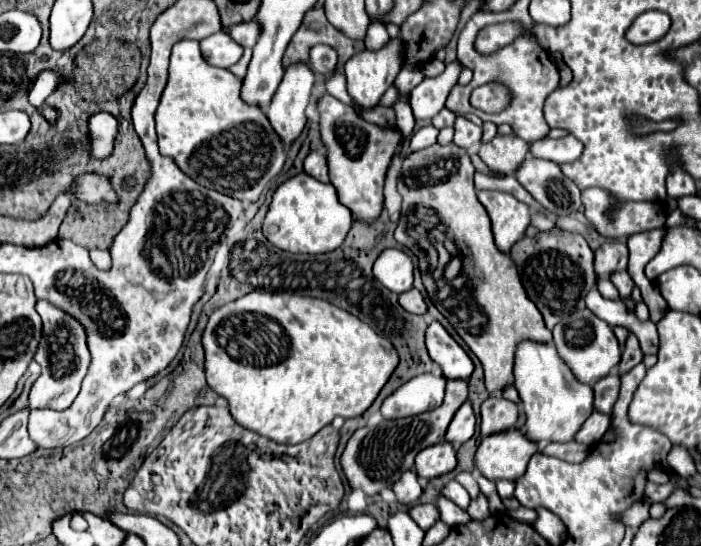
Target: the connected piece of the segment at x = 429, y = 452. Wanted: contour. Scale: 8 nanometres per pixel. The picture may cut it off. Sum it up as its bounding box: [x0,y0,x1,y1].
[416,442,456,480]

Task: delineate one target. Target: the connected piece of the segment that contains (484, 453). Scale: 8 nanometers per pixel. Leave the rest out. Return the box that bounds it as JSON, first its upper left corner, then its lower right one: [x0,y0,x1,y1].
[476,428,538,480]

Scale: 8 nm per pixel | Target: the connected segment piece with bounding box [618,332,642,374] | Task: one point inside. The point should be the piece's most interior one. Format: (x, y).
(631, 355)

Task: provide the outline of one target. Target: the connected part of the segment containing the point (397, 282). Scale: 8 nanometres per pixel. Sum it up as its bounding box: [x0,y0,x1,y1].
[374,250,412,294]

